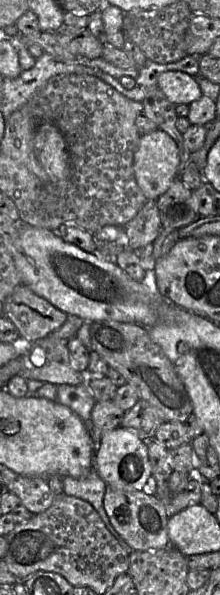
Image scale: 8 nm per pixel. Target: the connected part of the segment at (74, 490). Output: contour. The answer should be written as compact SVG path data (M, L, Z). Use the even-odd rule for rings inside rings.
M94 468L84 478L76 479L71 476L64 476L62 477L62 483L64 494L82 497L80 499L89 502L98 512L102 521L106 523L109 529L116 536L119 535L110 523L103 506L103 498L107 489L107 484L99 477Z

